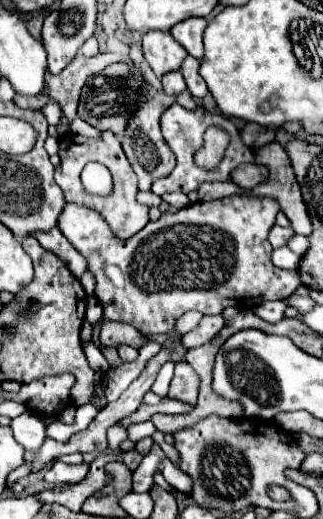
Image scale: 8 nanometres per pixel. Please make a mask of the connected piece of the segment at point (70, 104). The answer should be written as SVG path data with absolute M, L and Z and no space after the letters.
M99 53L91 59L77 55L59 75L51 75L47 71L47 83L45 83L45 95L49 99L53 99L55 103L59 103L59 107L63 109L65 117L69 121L75 119L77 115L77 103L79 103L79 95L81 89L85 87L87 79L91 75L101 73L107 65L119 61L117 57L113 57L111 53Z

